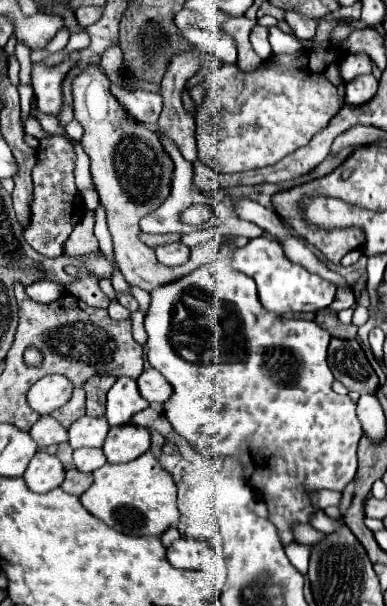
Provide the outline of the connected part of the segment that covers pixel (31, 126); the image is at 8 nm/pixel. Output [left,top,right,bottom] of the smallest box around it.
[24,115,48,139]

